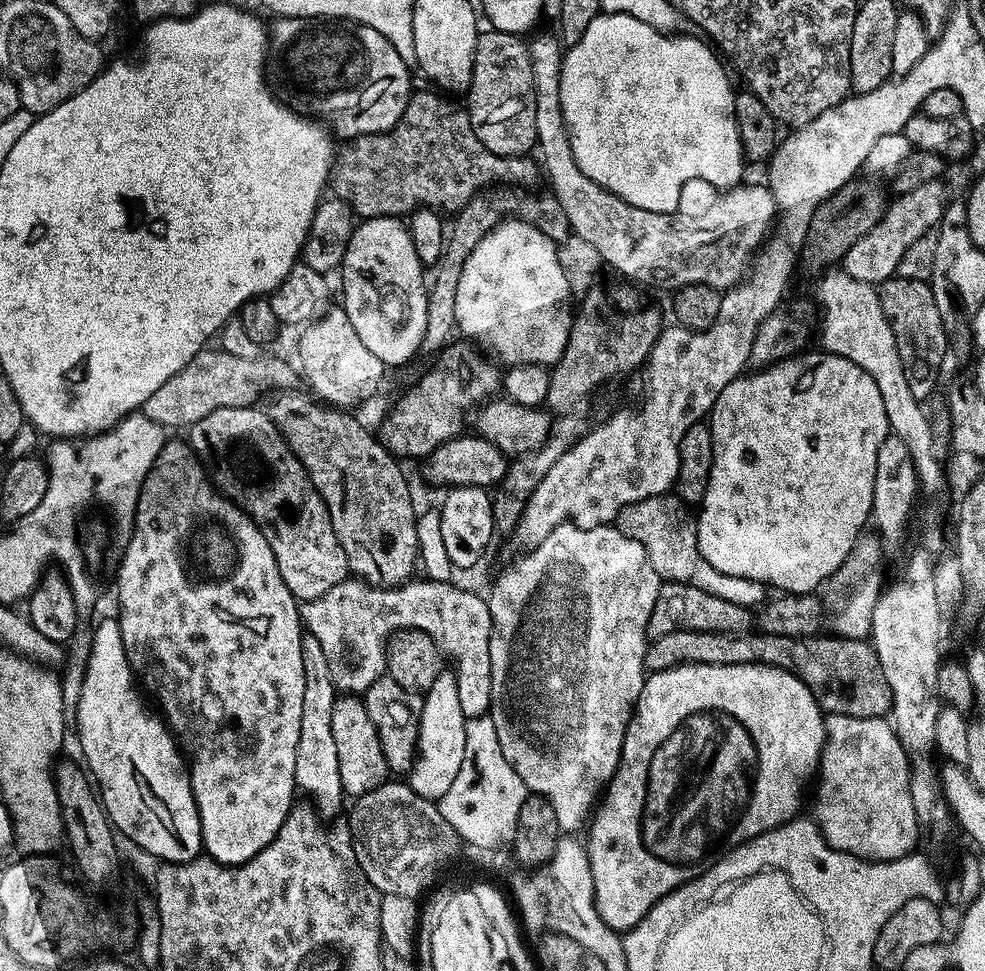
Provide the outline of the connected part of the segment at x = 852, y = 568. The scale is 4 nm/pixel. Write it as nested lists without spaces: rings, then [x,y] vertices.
[[[861,535],[854,550],[846,558],[846,562],[842,562],[842,566],[822,588],[822,603],[827,627],[845,640],[863,640],[871,633],[874,606],[886,584],[884,552],[879,544],[881,541],[875,535],[872,535],[873,537],[868,535]]]

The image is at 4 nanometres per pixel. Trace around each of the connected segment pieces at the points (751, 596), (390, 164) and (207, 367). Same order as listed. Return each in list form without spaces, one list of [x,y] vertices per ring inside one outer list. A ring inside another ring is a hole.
[[[665,494],[651,496],[626,506],[616,516],[614,524],[622,534],[634,538],[634,542],[644,547],[646,558],[650,558],[650,566],[654,566],[661,581],[689,584],[698,590],[706,590],[706,594],[714,594],[714,598],[726,598],[726,602],[734,602],[734,606],[755,609],[763,605],[766,586],[762,582],[754,578],[722,574],[722,570],[714,570],[714,566],[710,566],[710,562],[702,558],[698,550],[696,521],[697,517],[689,505],[675,495]]]
[[[417,91],[409,100],[406,110],[402,114],[402,118],[397,124],[392,127],[388,132],[379,132],[374,136],[358,136],[355,140],[351,141],[347,145],[348,148],[344,153],[337,155],[334,160],[334,167],[330,173],[330,188],[334,191],[335,199],[344,200],[346,203],[351,204],[353,213],[357,217],[367,218],[374,216],[392,216],[404,218],[409,214],[420,210],[443,210],[450,212],[450,214],[456,214],[460,209],[470,202],[472,196],[481,191],[482,186],[531,186],[536,180],[536,172],[538,176],[538,164],[535,159],[525,156],[499,156],[494,154],[490,150],[486,150],[482,146],[482,142],[478,142],[478,138],[474,136],[474,130],[472,129],[472,123],[468,117],[467,111],[463,107],[460,108],[456,104],[451,104],[448,100],[443,100],[443,95],[437,94],[435,96],[432,92],[420,92]]]
[[[205,350],[195,356],[181,372],[174,374],[174,378],[158,386],[154,394],[150,394],[142,414],[147,420],[162,425],[166,430],[187,430],[220,407],[249,407],[263,392],[276,394],[281,390],[292,390],[296,376],[298,380],[297,369],[293,368],[276,356],[251,360],[248,356],[235,356],[232,352]]]

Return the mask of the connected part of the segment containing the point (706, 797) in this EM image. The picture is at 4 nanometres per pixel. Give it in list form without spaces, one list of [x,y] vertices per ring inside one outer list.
[[[680,664],[676,668],[670,670],[662,670],[659,674],[652,674],[645,679],[642,686],[642,694],[638,698],[636,708],[632,711],[632,720],[628,724],[628,729],[624,735],[624,745],[622,746],[622,754],[620,755],[620,765],[616,773],[612,775],[612,781],[608,784],[606,791],[603,793],[602,799],[599,801],[598,807],[595,809],[594,815],[590,820],[590,827],[587,829],[588,840],[586,839],[586,847],[588,849],[588,857],[590,858],[590,874],[594,878],[594,898],[596,899],[596,909],[598,914],[603,916],[606,926],[610,926],[618,933],[625,933],[629,928],[633,928],[644,915],[651,910],[661,900],[662,897],[668,896],[676,888],[682,884],[687,884],[694,877],[702,875],[712,864],[717,864],[720,857],[727,856],[732,849],[737,848],[740,844],[744,844],[748,840],[754,839],[755,836],[761,836],[764,832],[774,830],[780,824],[785,824],[787,820],[793,819],[797,815],[796,803],[804,796],[804,787],[817,775],[820,767],[820,755],[824,749],[824,722],[826,716],[822,711],[819,702],[814,698],[814,694],[805,689],[804,685],[799,683],[794,676],[789,676],[786,670],[781,668],[771,668],[765,664],[755,666],[706,666],[705,664],[693,666],[691,664]]]

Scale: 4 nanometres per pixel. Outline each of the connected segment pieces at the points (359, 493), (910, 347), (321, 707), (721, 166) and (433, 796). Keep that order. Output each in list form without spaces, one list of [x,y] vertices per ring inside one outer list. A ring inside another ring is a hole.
[[[280,394],[275,397],[276,400],[266,412],[271,421],[276,425],[277,431],[283,436],[285,444],[288,445],[290,451],[295,454],[297,460],[304,465],[304,471],[308,473],[309,480],[312,481],[313,488],[319,492],[321,498],[324,499],[324,504],[328,507],[328,517],[332,520],[332,529],[336,531],[336,538],[342,550],[344,557],[348,560],[348,571],[353,577],[359,578],[366,584],[374,584],[377,588],[394,588],[397,584],[406,584],[413,579],[415,570],[418,568],[418,557],[420,555],[420,547],[418,546],[418,534],[416,533],[416,521],[418,519],[417,509],[412,509],[412,496],[408,493],[408,484],[404,481],[404,472],[400,469],[401,461],[390,455],[384,449],[384,445],[380,443],[379,439],[373,433],[367,432],[358,424],[355,415],[349,414],[344,410],[337,410],[335,407],[321,406],[316,404],[303,404],[300,400],[295,400],[292,394]]]
[[[897,274],[879,285],[882,310],[894,330],[894,342],[898,342],[898,358],[902,358],[903,373],[907,385],[918,401],[926,398],[936,388],[944,359],[948,356],[948,332],[944,329],[945,313],[940,311],[937,293],[932,293],[927,280],[914,281]]]
[[[314,642],[305,643],[302,724],[298,726],[298,754],[294,762],[294,774],[297,789],[316,799],[315,807],[322,816],[334,815],[342,797],[338,746],[334,746],[334,730],[330,730],[330,714],[336,704],[337,694],[338,689],[330,678],[330,666],[326,666],[326,658],[320,652],[320,647]]]
[[[604,12],[596,15],[586,26],[582,36],[569,47],[572,49],[569,52],[567,49],[563,53],[560,66],[562,118],[564,119],[564,129],[568,131],[570,138],[572,157],[578,170],[582,170],[582,174],[586,174],[586,178],[590,178],[598,186],[602,186],[610,194],[620,198],[622,202],[626,202],[630,206],[638,206],[638,210],[675,212],[682,200],[682,189],[689,180],[705,180],[707,184],[712,184],[721,190],[735,188],[737,184],[741,183],[743,176],[740,175],[744,172],[744,164],[746,165],[746,157],[742,150],[734,114],[736,92],[734,87],[732,88],[731,82],[728,81],[729,69],[722,63],[721,57],[714,51],[713,45],[705,42],[699,35],[696,35],[697,37],[672,35],[676,34],[669,34],[667,31],[650,26],[645,20],[639,20],[630,14]]]
[[[452,670],[441,671],[440,676],[423,693],[424,709],[418,715],[415,759],[406,776],[407,787],[424,800],[439,801],[450,790],[464,757],[468,725],[458,702],[458,682]]]

